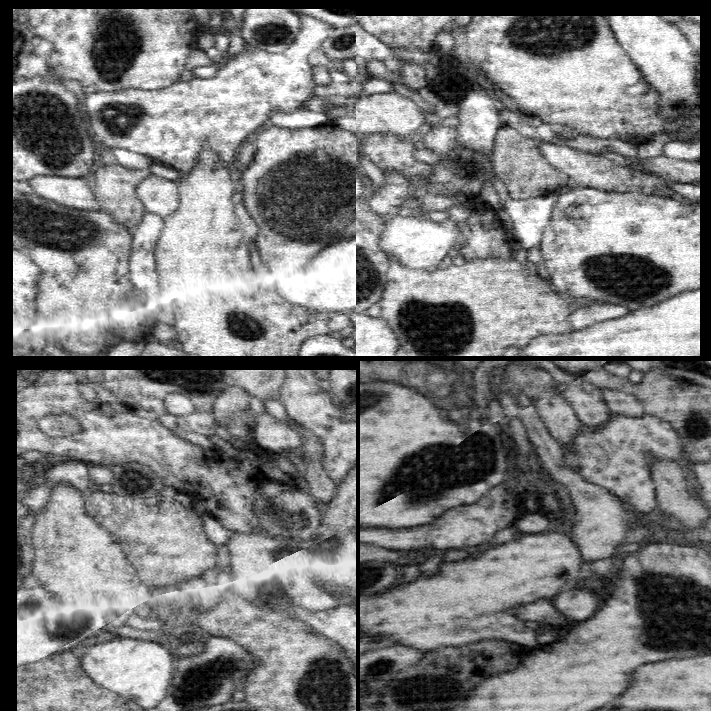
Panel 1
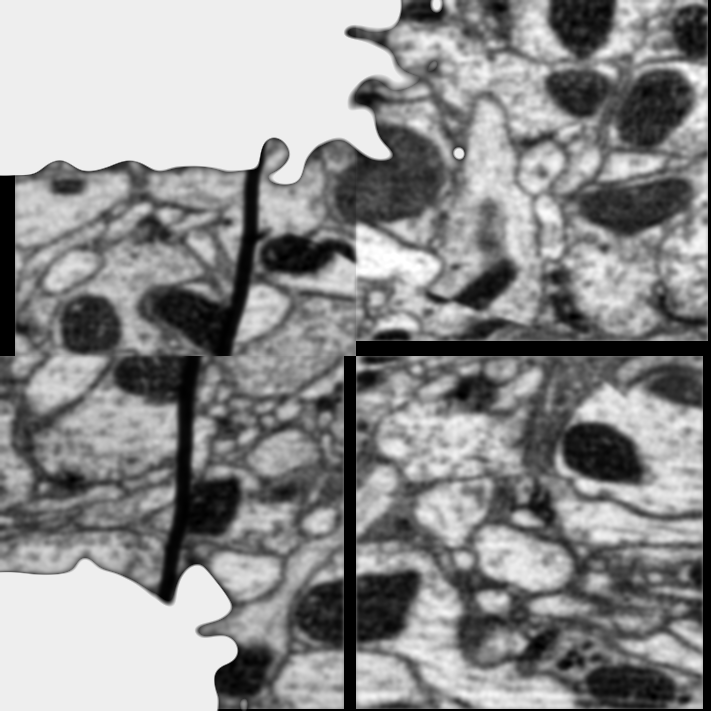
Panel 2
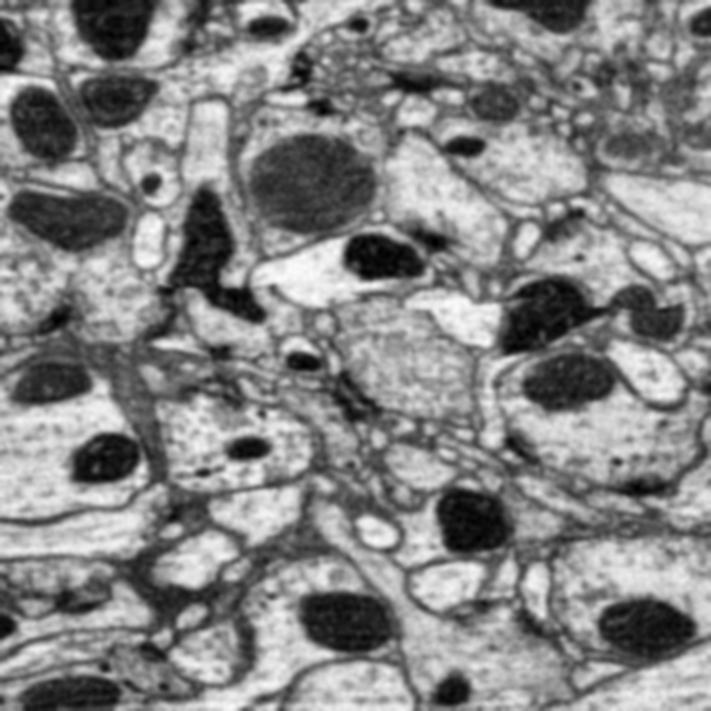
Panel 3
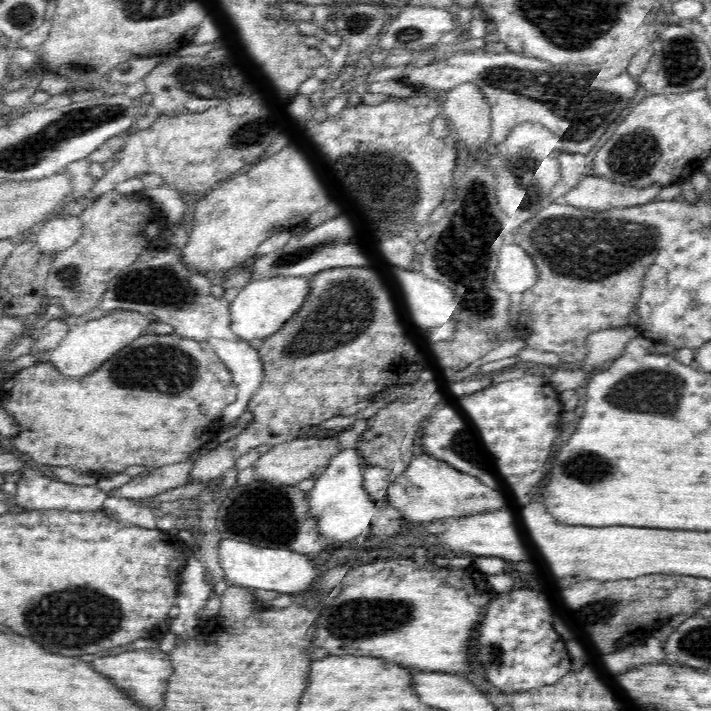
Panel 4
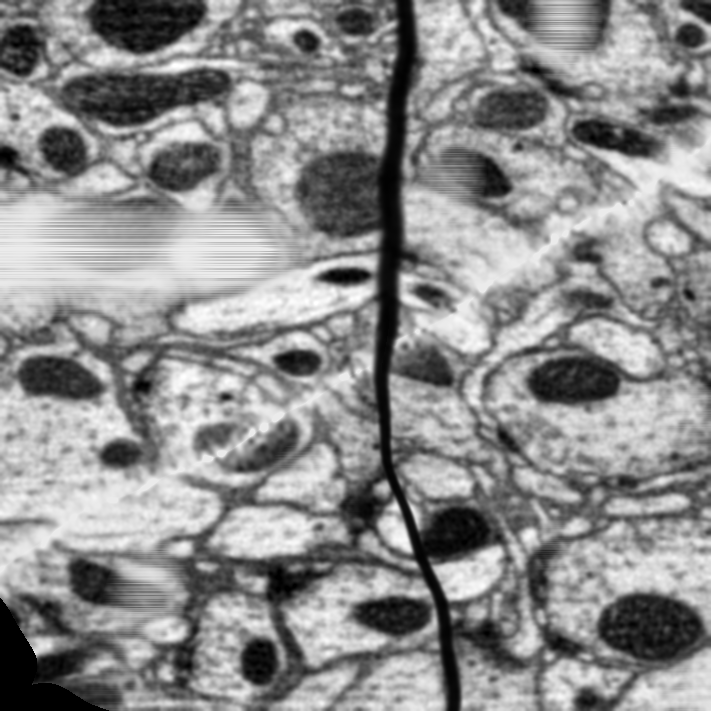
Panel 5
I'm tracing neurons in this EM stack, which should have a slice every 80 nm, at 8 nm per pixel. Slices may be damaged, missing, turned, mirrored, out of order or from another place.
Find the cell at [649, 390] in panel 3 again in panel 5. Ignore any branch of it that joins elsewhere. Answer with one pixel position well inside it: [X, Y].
[635, 352]

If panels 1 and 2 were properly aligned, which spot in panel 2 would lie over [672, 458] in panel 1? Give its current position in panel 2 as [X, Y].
[386, 450]

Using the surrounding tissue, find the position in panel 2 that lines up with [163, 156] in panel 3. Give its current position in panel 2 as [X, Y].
[531, 146]

